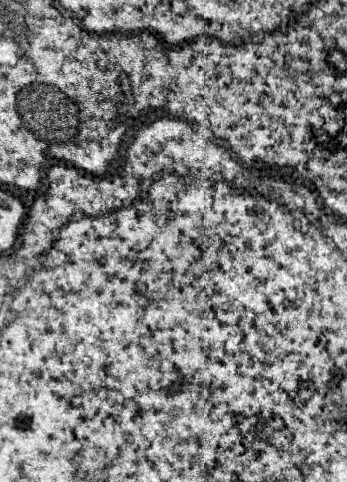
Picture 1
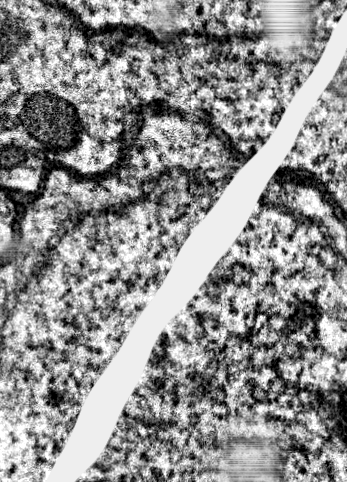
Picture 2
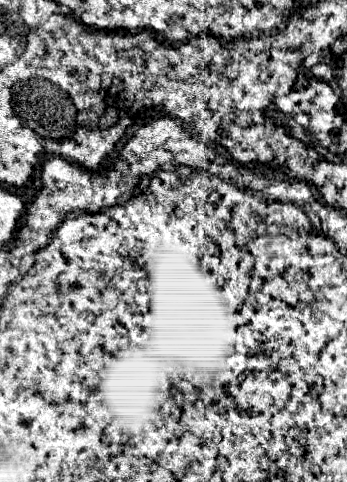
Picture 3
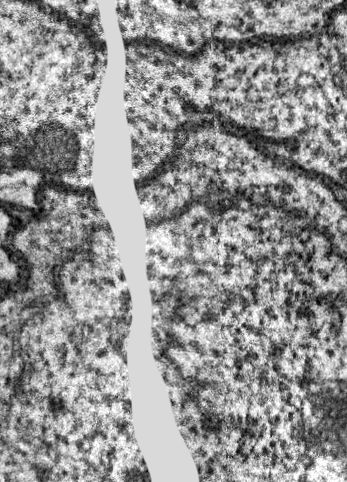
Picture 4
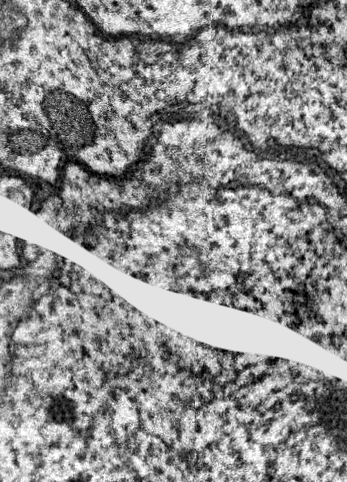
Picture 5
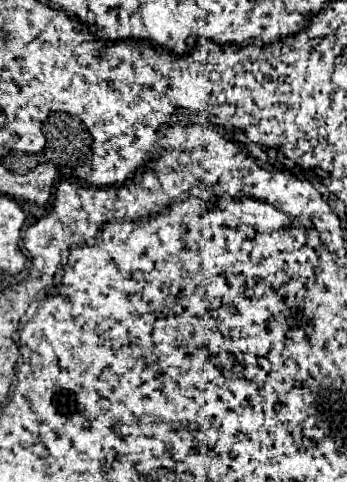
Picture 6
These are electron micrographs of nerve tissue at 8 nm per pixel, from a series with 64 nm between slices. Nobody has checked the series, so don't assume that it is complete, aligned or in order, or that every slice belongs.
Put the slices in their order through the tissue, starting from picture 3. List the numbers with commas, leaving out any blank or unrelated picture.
3, 1, 2, 5, 6, 4

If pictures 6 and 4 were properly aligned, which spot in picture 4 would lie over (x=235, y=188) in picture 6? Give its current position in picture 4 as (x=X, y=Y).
(x=248, y=186)

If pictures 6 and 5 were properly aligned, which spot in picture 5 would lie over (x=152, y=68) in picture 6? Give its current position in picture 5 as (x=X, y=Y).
(x=154, y=64)

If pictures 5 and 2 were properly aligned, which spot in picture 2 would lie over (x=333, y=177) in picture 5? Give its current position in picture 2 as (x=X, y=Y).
(x=332, y=201)

